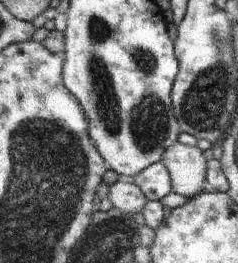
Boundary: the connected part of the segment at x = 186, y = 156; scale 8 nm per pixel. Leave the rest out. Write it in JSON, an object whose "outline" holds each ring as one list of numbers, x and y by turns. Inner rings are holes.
{"outline":[[178,142,170,145,160,162,170,177,170,192,190,198,207,190,205,161,196,146,191,147]]}

